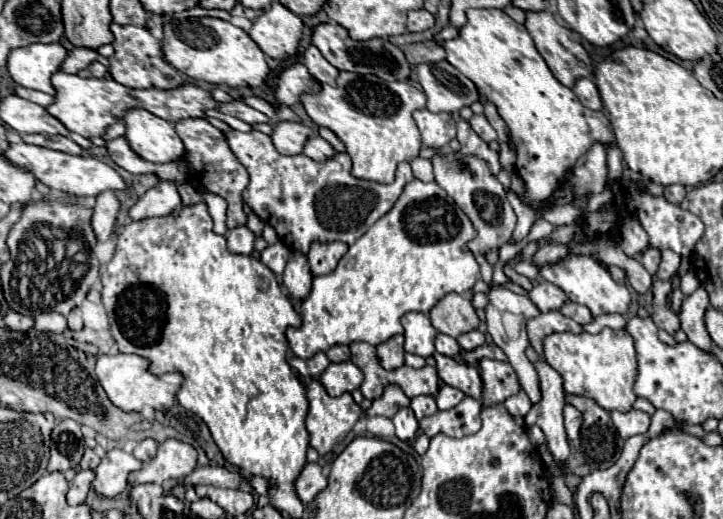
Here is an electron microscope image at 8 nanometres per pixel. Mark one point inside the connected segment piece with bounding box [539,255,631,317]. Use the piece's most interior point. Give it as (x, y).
(582, 279)

